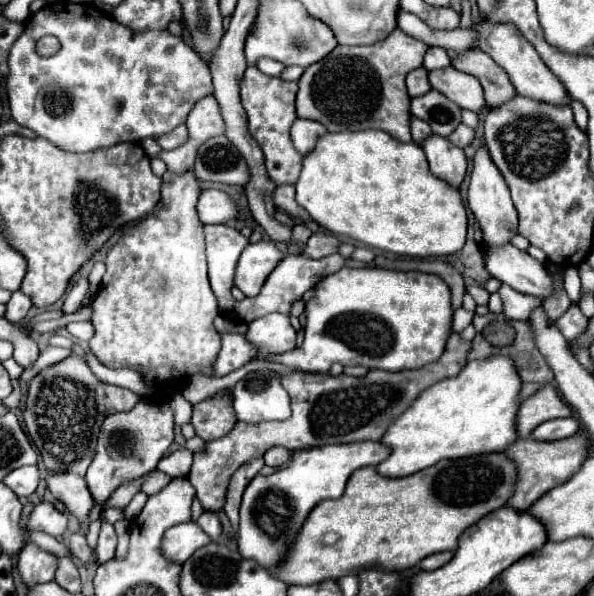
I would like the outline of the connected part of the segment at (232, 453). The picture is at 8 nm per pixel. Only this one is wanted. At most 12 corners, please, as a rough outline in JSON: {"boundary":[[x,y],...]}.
{"boundary":[[453,333],[421,369],[283,377],[293,415],[237,423],[187,475],[221,511],[241,463],[379,441],[421,391],[457,375]]}

